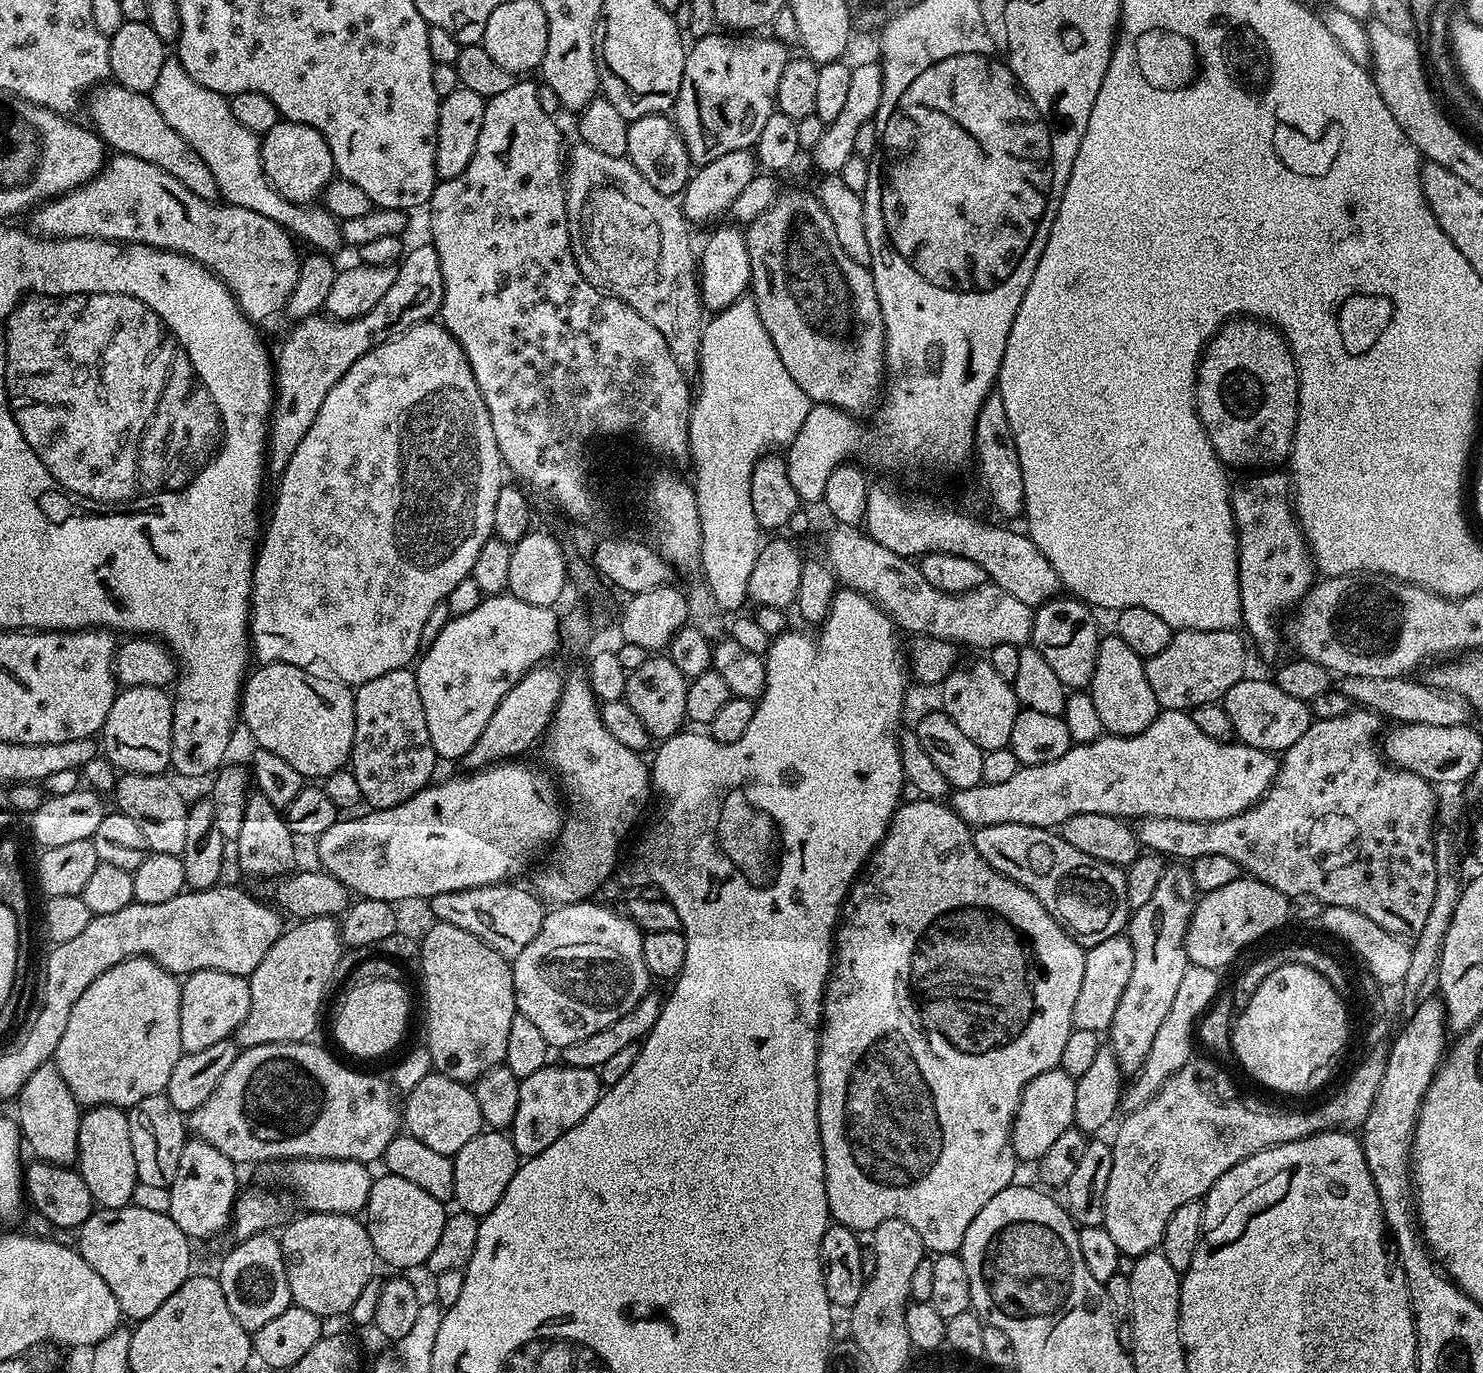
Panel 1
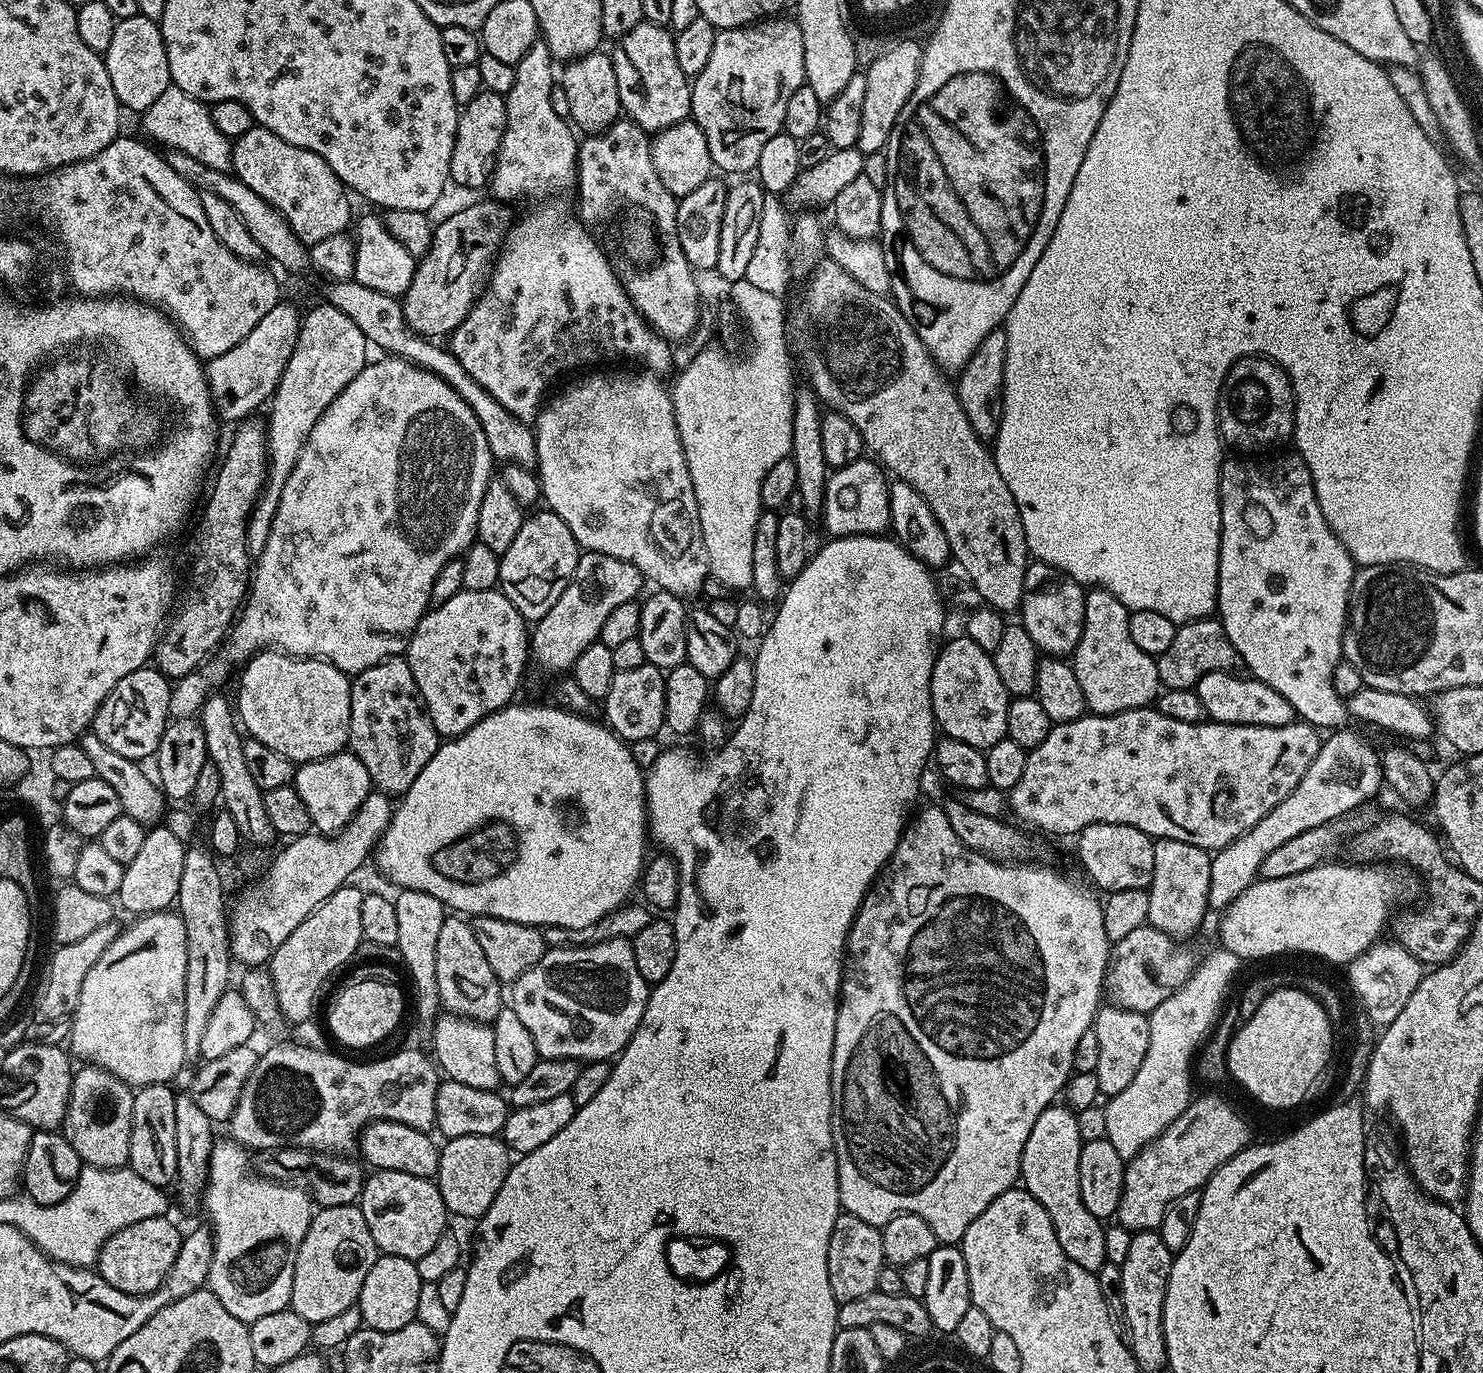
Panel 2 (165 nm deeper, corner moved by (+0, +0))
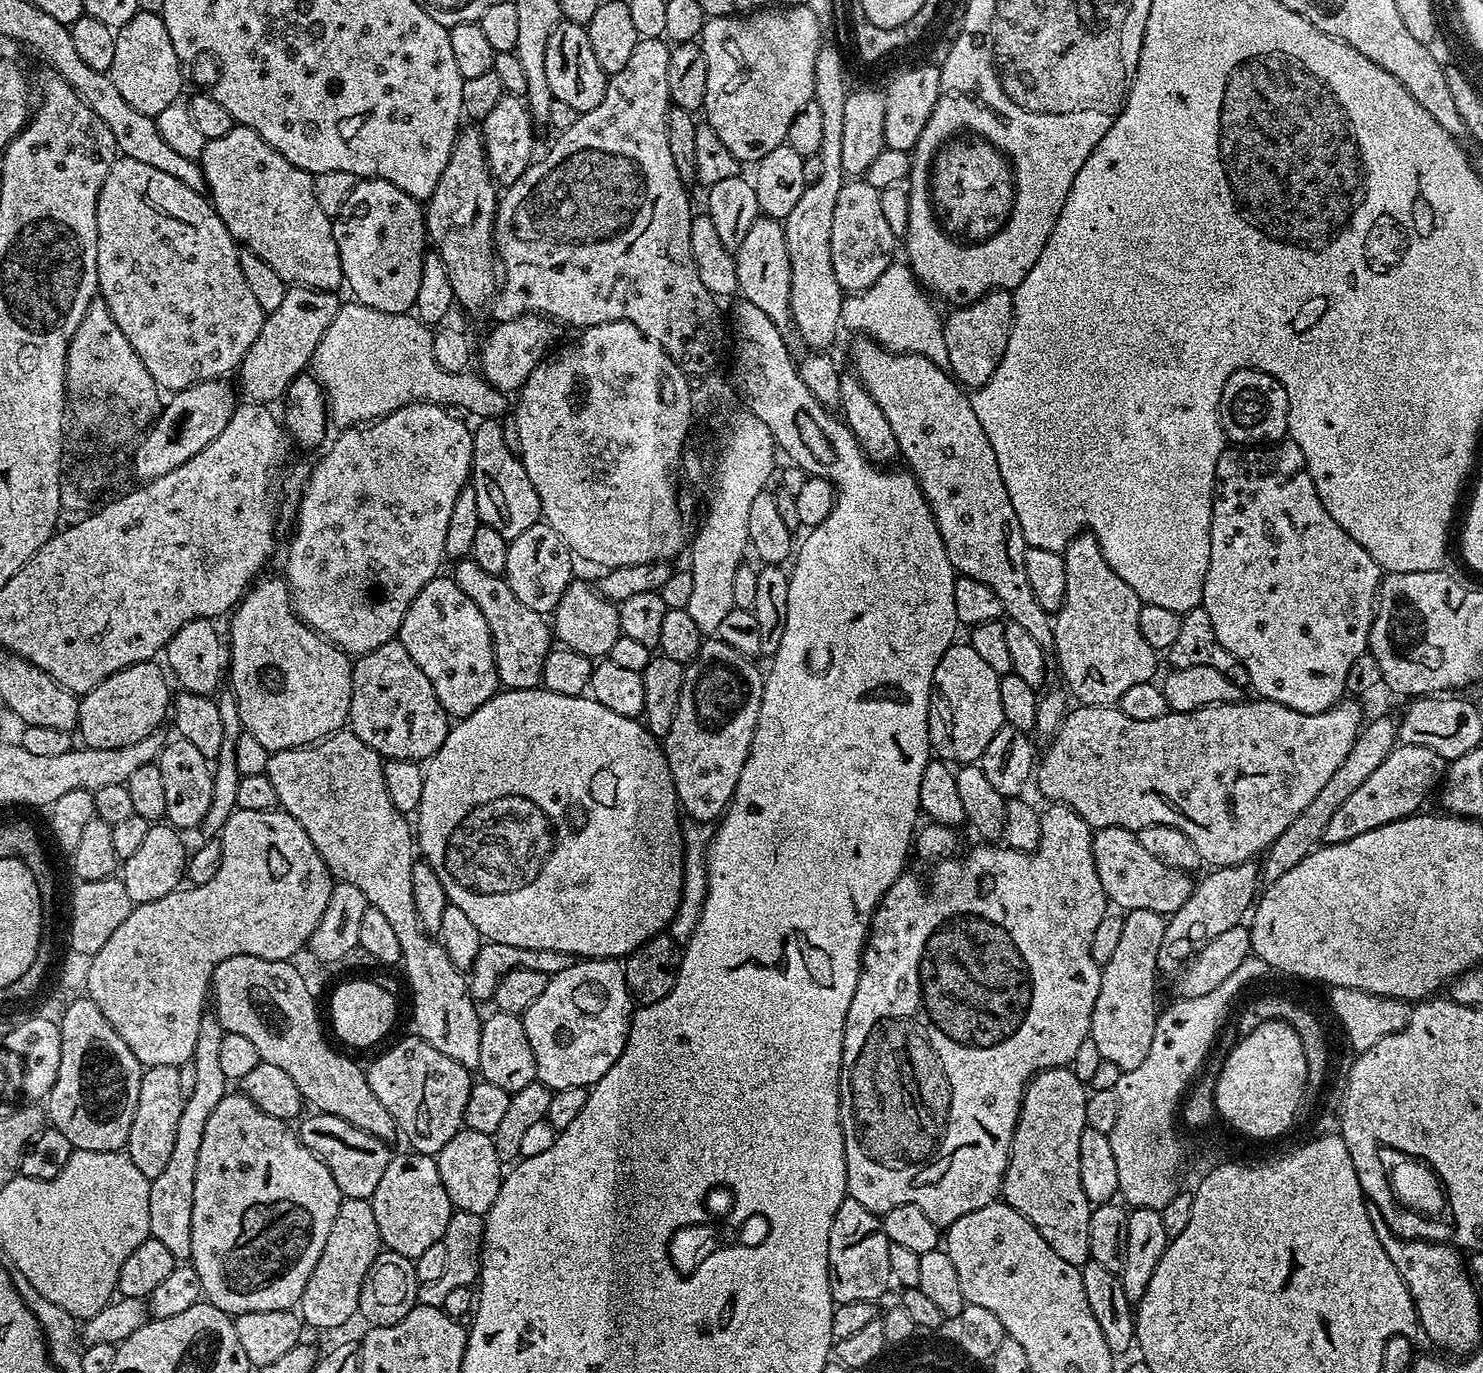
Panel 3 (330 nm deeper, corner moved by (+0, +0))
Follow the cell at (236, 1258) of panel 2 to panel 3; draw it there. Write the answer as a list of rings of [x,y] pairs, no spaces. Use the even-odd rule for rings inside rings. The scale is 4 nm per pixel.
[[[226,1094],[218,1106],[214,1106],[214,1114],[206,1122],[206,1132],[202,1134],[202,1150],[198,1150],[198,1174],[194,1178],[194,1218],[192,1219],[192,1267],[198,1270],[198,1278],[202,1282],[202,1290],[207,1303],[218,1306],[218,1310],[229,1314],[253,1312],[254,1310],[292,1310],[299,1305],[302,1290],[306,1290],[306,1282],[310,1282],[310,1274],[314,1274],[314,1266],[318,1266],[318,1254],[322,1254],[322,1246],[326,1246],[326,1234],[330,1234],[330,1226],[334,1226],[334,1218],[338,1218],[341,1195],[338,1182],[334,1182],[334,1174],[322,1163],[311,1150],[300,1140],[295,1131],[292,1132],[287,1123],[276,1116],[266,1114],[250,1098],[243,1094]]]

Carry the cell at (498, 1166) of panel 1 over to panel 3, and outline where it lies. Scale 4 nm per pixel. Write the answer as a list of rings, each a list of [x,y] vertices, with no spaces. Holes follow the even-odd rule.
[[[465,1126],[458,1134],[454,1134],[454,1138],[450,1138],[450,1142],[446,1142],[446,1146],[442,1146],[434,1159],[438,1174],[442,1174],[442,1186],[446,1186],[446,1194],[453,1209],[487,1216],[490,1206],[494,1206],[494,1198],[498,1198],[505,1173],[495,1139]]]

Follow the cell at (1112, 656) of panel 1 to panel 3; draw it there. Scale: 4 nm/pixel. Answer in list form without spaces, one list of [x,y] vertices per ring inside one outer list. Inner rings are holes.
[[[1081,534],[1071,540],[1062,553],[1066,566],[1066,598],[1059,612],[1054,616],[1054,660],[1060,663],[1060,672],[1068,683],[1067,691],[1077,696],[1084,706],[1112,706],[1126,694],[1132,686],[1147,684],[1156,672],[1158,654],[1142,638],[1142,630],[1138,628],[1138,614],[1142,601],[1118,574],[1106,562],[1100,549],[1100,543],[1090,534]]]

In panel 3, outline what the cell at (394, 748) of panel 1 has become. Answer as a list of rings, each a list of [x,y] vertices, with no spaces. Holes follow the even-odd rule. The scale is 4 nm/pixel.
[[[395,639],[378,646],[378,650],[363,653],[353,663],[352,697],[347,727],[384,760],[427,762],[440,749],[442,742],[446,742],[450,717],[438,702],[438,694],[434,694],[434,686],[430,686],[430,678],[426,678],[426,674],[418,670],[414,658],[406,654],[406,646],[402,646],[399,639]]]

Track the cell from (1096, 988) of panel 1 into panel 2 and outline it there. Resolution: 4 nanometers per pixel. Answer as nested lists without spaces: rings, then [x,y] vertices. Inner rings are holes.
[[[1149,923],[1138,926],[1138,930],[1133,930],[1127,938],[1115,941],[1110,948],[1110,963],[1106,977],[1106,992],[1107,995],[1112,995],[1109,996],[1111,1003],[1126,1010],[1145,1014],[1150,1014],[1158,1006],[1162,1006],[1162,1002],[1166,1002],[1166,998],[1170,998],[1174,990],[1184,985],[1186,978],[1190,978],[1190,974],[1196,969],[1198,955],[1196,956],[1194,949],[1187,948],[1184,944],[1187,943],[1177,942]]]

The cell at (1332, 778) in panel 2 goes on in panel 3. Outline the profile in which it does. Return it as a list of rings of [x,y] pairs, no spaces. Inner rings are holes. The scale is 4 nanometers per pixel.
[[[1255,863],[1235,864],[1234,866],[1226,866],[1225,868],[1216,868],[1204,881],[1197,883],[1190,898],[1177,912],[1173,912],[1167,921],[1164,929],[1164,947],[1163,955],[1168,956],[1172,960],[1181,960],[1187,962],[1200,951],[1204,945],[1218,938],[1220,934],[1226,934],[1226,930],[1237,927],[1241,923],[1240,920],[1244,915],[1249,915],[1250,909],[1253,907],[1254,901],[1257,899],[1256,893],[1256,872],[1258,876],[1258,868]]]

